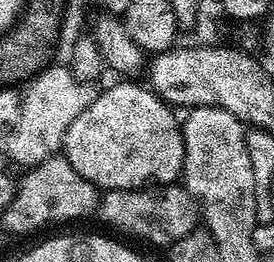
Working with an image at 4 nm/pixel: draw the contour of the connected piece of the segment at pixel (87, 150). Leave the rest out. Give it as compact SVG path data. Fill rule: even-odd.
M117 81L114 87L109 87L106 91L102 90L98 93L95 101L91 101L91 105L87 105L87 109L83 109L83 113L79 113L79 117L75 117L75 121L71 121L71 129L67 129L63 157L75 169L75 173L79 173L79 177L91 181L94 187L105 191L135 191L138 189L152 189L158 185L176 184L182 178L184 137L182 135L182 124L173 114L175 114L174 108L166 103L164 99L160 99L148 86L142 85L140 87L137 81Z

